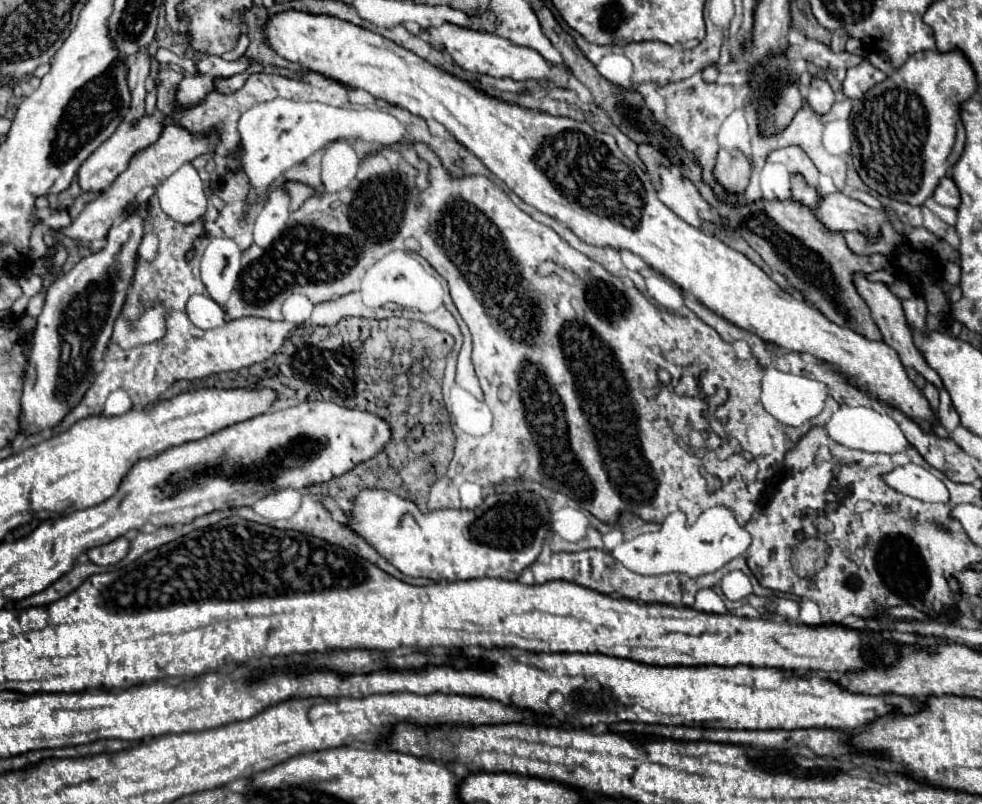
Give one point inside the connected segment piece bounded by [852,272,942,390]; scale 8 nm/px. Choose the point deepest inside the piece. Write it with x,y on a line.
886,309

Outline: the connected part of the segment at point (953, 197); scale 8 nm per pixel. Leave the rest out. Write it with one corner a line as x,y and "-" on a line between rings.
950,176
940,180
940,184
934,192
934,200
942,206
952,206
952,208
956,208
960,204
960,190
958,190
958,186
954,184
954,180

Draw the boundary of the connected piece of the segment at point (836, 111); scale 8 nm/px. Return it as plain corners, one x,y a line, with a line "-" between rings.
838,102
834,104
834,108
822,116
824,122
830,122
830,120
846,120
850,116
850,102

